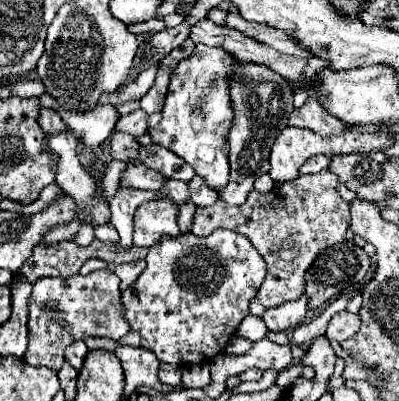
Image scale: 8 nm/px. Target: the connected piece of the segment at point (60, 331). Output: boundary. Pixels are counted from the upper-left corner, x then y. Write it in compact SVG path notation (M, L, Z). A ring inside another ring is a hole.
M98 270L88 276L70 278L40 278L34 282L30 296L30 318L28 318L28 348L24 362L32 366L46 366L58 372L64 364L64 348L75 341L92 336L120 340L128 334L130 326L122 322L118 314L120 282L110 270Z

